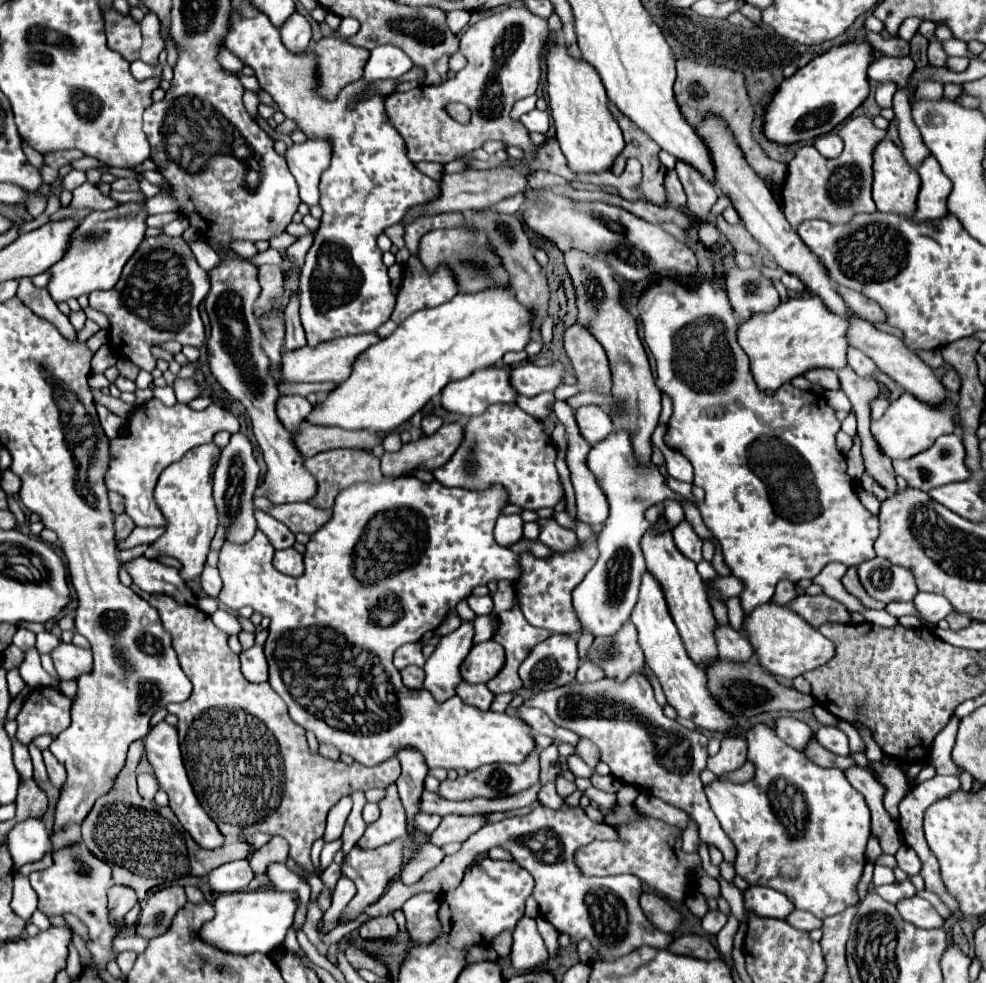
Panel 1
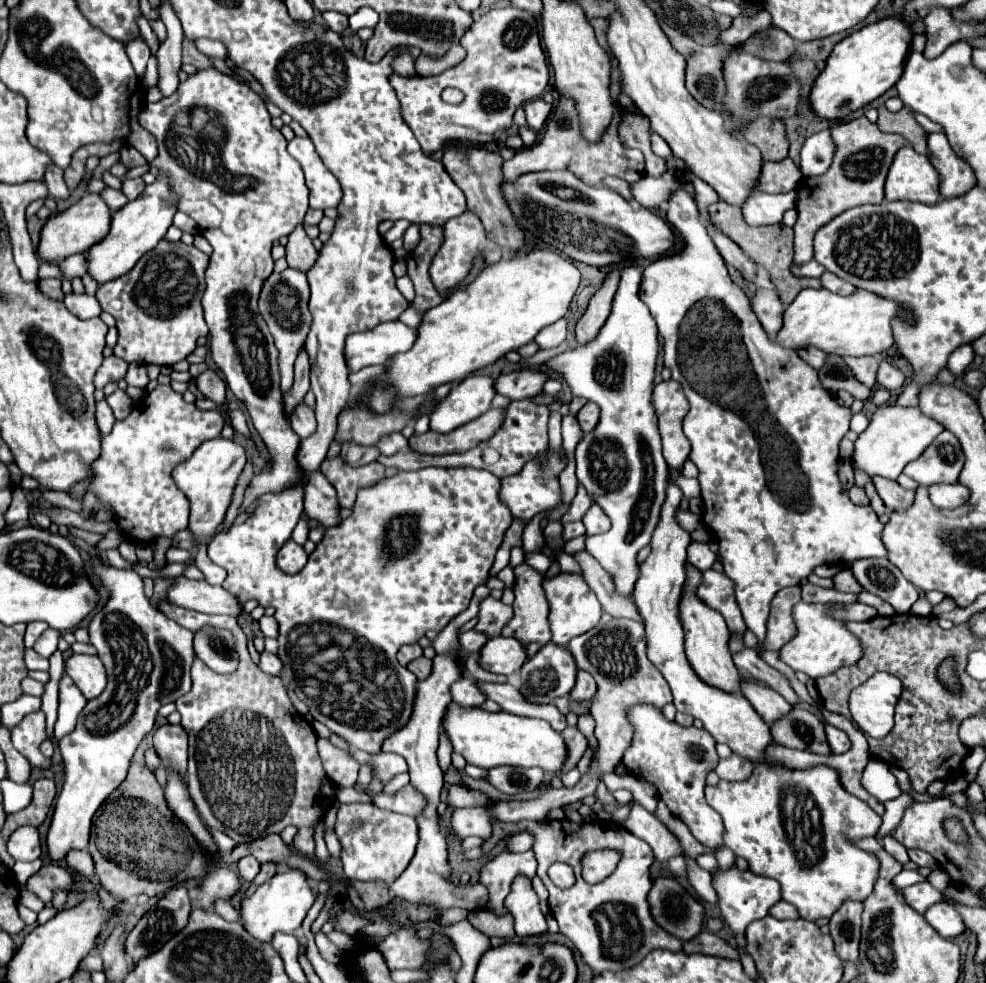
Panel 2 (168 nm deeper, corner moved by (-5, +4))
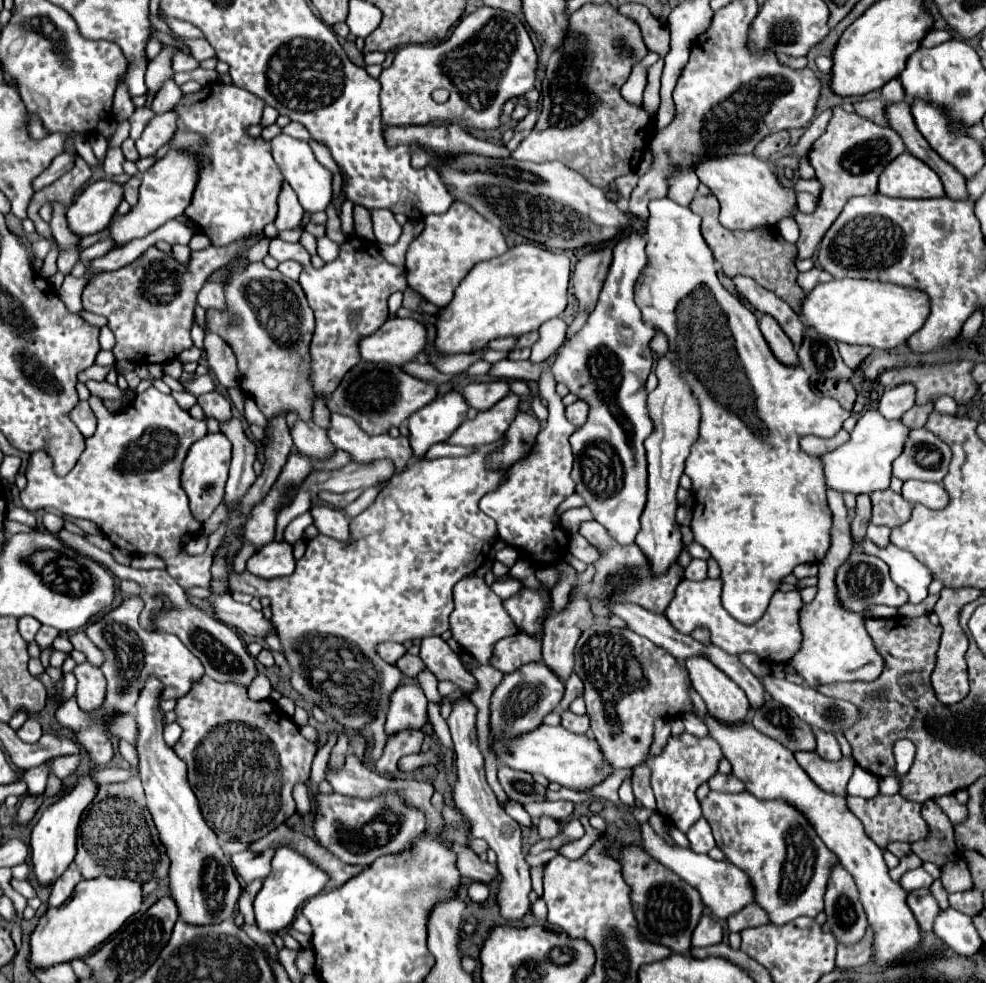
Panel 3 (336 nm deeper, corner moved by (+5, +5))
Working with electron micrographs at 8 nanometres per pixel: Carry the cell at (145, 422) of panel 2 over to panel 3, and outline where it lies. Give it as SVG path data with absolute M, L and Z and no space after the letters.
M150 386L146 392L136 394L132 404L124 406L120 412L108 412L100 398L90 396L90 408L98 420L96 432L86 438L86 448L72 468L68 476L58 476L54 472L54 462L50 460L48 452L34 452L30 454L26 478L28 484L20 492L22 504L26 510L36 512L42 508L54 508L62 512L64 516L72 518L84 518L94 522L100 532L120 550L128 554L156 554L166 562L168 574L184 588L194 586L206 586L210 584L210 566L212 558L202 556L190 556L186 552L186 544L196 538L202 532L202 524L192 516L188 508L188 496L180 484L180 472L182 462L190 450L190 446L206 436L206 422L194 420L186 410L182 410L172 396L166 396L158 392L154 386Z

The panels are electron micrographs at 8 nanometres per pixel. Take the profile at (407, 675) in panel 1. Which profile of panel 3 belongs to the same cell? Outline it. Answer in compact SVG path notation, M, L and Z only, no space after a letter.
M404 654L404 656L396 662L396 666L400 668L402 674L406 674L406 676L410 676L410 678L416 678L416 676L424 670L422 658L420 658L420 656L412 656L412 654Z

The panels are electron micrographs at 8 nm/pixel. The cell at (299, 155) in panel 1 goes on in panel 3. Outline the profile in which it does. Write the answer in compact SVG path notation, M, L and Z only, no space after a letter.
M278 134L270 142L270 146L272 146L272 156L274 156L284 180L294 188L304 212L314 214L314 212L326 210L328 204L332 202L332 172L316 160L316 156L314 156L312 148L308 146L308 142L296 140L296 138L286 136L286 134Z

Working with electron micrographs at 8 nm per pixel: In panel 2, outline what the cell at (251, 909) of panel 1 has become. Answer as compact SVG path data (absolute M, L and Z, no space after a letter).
M298 869L280 871L270 881L262 883L250 897L244 897L240 901L242 927L250 933L250 937L270 943L276 933L288 933L288 935L294 933L302 925L312 903L314 903L314 895L310 891L306 875Z

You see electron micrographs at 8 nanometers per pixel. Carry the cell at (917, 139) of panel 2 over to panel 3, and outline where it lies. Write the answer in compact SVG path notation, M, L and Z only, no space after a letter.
M860 100L860 102L854 102L854 112L880 126L888 126L884 116L884 106L886 106L884 100Z

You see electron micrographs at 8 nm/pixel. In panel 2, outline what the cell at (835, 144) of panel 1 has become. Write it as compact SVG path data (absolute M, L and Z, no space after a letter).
M820 131L816 135L810 135L802 149L800 149L800 169L804 177L822 175L836 153L836 143L832 143L830 131Z

